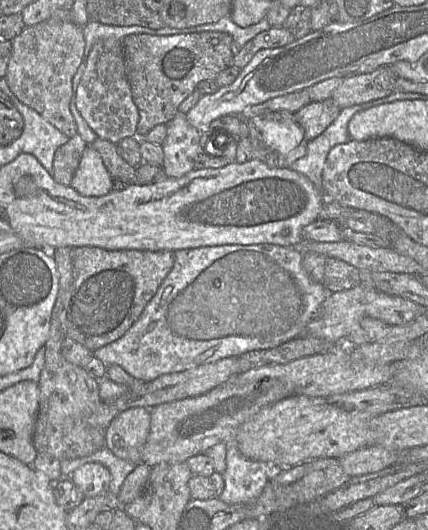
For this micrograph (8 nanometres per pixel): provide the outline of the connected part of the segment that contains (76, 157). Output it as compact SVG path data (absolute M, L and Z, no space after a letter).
M76 134L56 150L53 160L53 178L57 183L70 185L87 146L83 138Z

